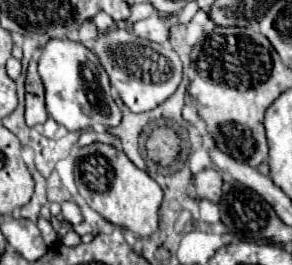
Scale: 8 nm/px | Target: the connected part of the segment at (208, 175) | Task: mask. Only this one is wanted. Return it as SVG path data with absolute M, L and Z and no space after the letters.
M204 169L194 175L194 187L198 197L218 203L222 197L222 173L216 169Z

